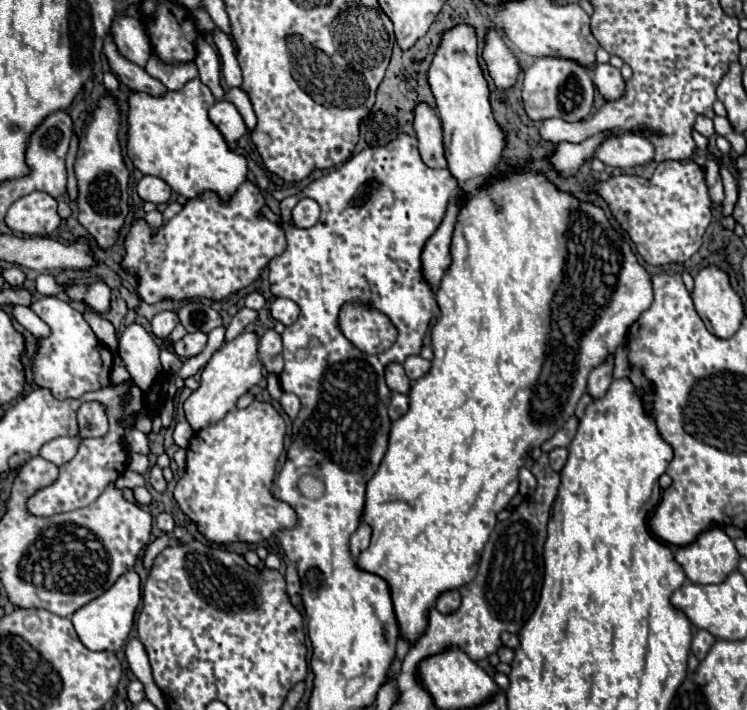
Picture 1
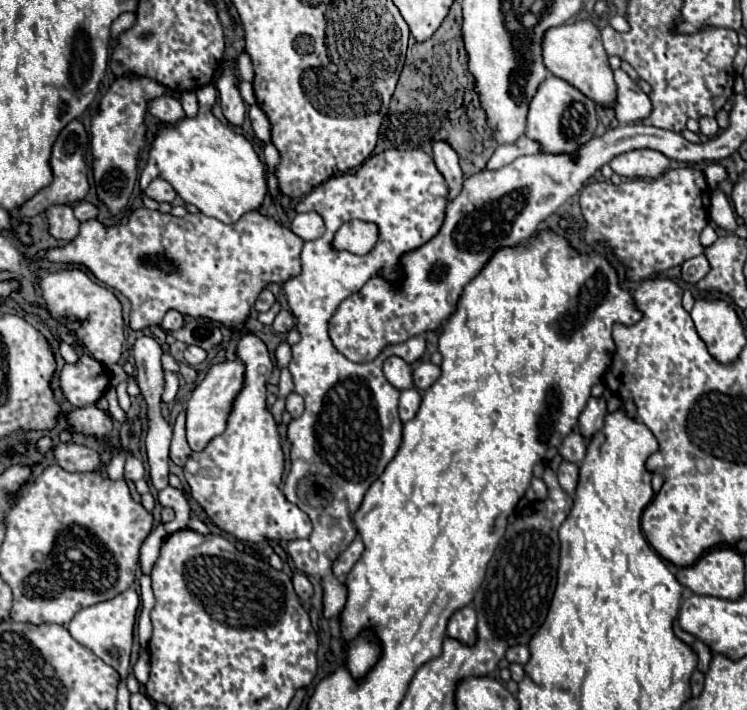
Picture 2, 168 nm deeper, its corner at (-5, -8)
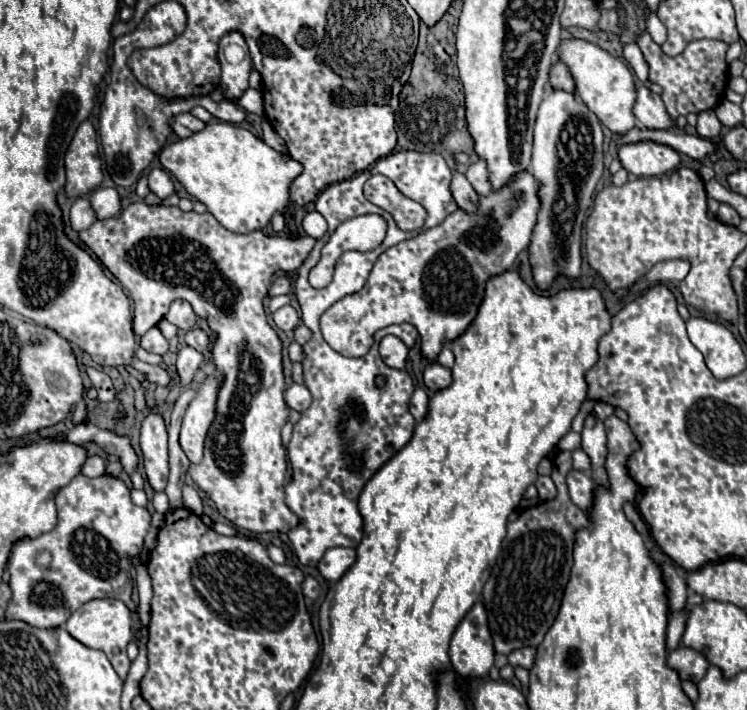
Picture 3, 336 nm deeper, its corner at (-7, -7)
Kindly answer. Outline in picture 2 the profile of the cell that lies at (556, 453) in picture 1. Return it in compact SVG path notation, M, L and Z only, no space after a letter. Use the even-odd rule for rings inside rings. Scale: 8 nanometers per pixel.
M563 461L561 467L559 467L559 483L565 489L565 493L573 495L577 481L579 481L579 467L569 463L569 461Z

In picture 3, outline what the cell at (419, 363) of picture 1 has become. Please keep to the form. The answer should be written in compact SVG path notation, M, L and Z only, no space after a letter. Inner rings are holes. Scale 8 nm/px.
M431 362L431 364L427 364L427 368L423 372L423 382L433 392L443 390L443 388L447 388L451 384L451 370L437 364L437 362Z

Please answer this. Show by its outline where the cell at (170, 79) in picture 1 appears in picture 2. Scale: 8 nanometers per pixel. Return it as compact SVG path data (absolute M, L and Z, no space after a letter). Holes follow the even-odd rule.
M187 91L187 93L183 93L181 97L183 97L183 99L181 99L181 105L183 105L185 113L187 113L189 117L195 117L195 115L197 115L197 111L199 111L199 103L197 103L195 93Z

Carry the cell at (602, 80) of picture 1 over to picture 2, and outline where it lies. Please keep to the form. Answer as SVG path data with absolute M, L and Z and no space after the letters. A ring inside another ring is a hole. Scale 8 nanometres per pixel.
M621 69L615 71L615 83L617 83L615 115L619 123L633 123L647 119L651 115L651 99Z

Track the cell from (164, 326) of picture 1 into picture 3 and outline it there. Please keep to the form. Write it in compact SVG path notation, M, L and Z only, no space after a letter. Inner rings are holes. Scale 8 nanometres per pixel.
M175 300L165 318L181 330L191 330L195 326L195 320L197 320L191 304L185 300Z

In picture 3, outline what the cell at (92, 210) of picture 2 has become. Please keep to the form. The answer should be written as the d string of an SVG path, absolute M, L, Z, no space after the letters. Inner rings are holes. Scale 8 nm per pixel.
M97 188L95 192L89 194L89 202L91 208L95 210L97 218L111 218L119 212L121 202L119 202L119 194L115 188Z

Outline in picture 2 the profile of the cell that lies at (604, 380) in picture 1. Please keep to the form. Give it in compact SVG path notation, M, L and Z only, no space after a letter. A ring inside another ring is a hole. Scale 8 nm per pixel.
M605 389L605 397L601 399L589 399L587 407L579 415L579 433L583 435L585 441L589 441L605 423L605 413L607 413L607 397L611 393Z

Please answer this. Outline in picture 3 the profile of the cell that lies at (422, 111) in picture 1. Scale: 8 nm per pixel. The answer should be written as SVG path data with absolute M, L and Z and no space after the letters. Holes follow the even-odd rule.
M453 172L451 194L453 194L453 198L455 198L455 202L457 202L459 208L463 208L467 212L473 212L477 208L477 192L473 190L473 186L465 178L465 174Z

